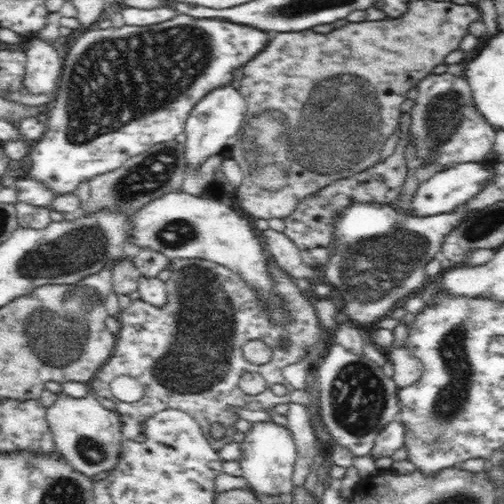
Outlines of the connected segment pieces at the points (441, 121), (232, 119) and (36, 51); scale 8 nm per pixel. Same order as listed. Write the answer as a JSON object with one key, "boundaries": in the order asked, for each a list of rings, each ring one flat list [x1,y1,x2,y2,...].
{"boundaries":[[[431,74,416,86,415,106,410,109,410,144,416,148,416,158,423,168,434,168,434,172,443,171,458,163,488,162,489,156,495,151,496,130,484,122,474,106,471,89,466,78,452,74]],[[231,85,213,89,203,96,190,111,185,124,187,164,200,164,210,156,228,151,226,144,228,138,238,137,238,131,242,129,248,116,244,96]],[[22,36,22,41,28,45,27,92,53,94,56,91,56,88,58,88,56,82,58,82,58,76,60,76,60,70,62,70,62,64,64,64,64,58,62,58,64,52,58,50,58,48,62,48,62,44,50,44,50,41,46,41,46,39,42,39,40,36,34,36,34,38]]]}

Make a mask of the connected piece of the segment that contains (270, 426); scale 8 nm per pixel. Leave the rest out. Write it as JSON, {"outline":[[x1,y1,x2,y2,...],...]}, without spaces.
{"outline":[[274,421,252,422,252,428,244,433,244,440,241,443,242,455,237,461,240,463,243,477,258,498,279,497,292,492,296,444,288,426,284,428]]}

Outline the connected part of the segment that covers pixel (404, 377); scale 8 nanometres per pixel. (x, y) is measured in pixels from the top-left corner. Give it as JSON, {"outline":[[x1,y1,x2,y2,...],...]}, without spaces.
{"outline":[[394,347,389,361,393,366,393,379,400,389,417,383,424,372,424,365,406,347]]}

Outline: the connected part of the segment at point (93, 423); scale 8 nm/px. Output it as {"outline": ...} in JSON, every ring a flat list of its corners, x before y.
{"outline":[[92,393,81,399,58,395,57,401,46,409,46,422,52,433,57,452,62,454,78,472,93,477,99,472,112,470,119,463,122,444,127,437,126,419,118,410,113,412,101,406,98,398]]}

